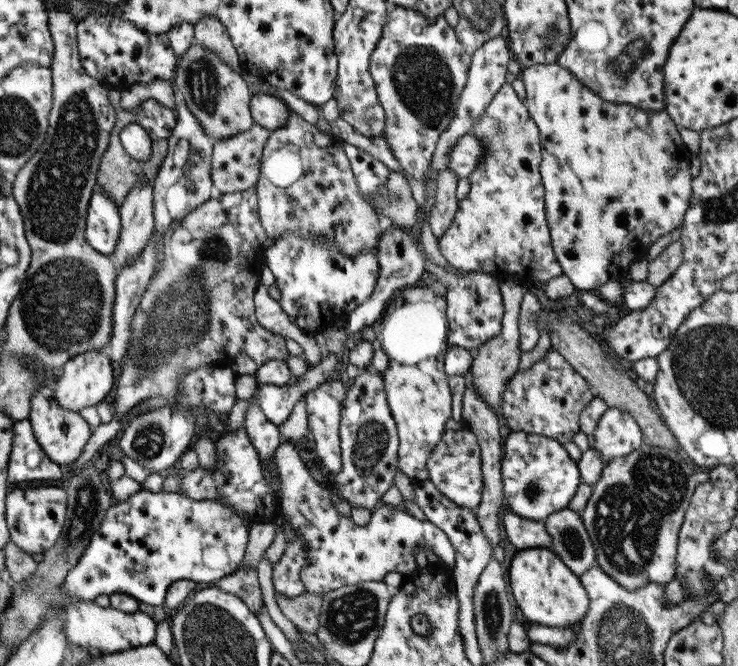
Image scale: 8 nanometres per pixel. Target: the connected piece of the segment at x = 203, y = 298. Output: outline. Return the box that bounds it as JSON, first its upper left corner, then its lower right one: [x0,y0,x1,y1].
[63,186,288,471]

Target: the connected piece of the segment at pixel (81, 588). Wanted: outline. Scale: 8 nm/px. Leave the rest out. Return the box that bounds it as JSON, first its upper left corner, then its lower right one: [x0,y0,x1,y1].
[60,488,248,606]

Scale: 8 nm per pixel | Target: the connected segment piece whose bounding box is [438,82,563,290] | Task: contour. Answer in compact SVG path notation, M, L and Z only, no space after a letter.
M506 82L501 88L493 95L491 102L487 105L487 108L483 111L481 118L472 124L472 127L468 132L470 135L476 136L478 141L484 146L484 154L480 163L475 167L475 170L469 174L469 192L464 199L457 201L457 210L455 211L453 220L449 223L449 226L445 229L445 232L438 238L438 249L445 258L446 262L452 267L458 268L462 271L475 271L483 272L494 275L497 279L505 277L513 277L521 286L526 290L529 288L531 282L537 281L545 283L547 280L551 280L556 276L563 274L560 264L555 258L552 251L551 239L549 234L549 227L547 226L546 216L544 213L544 188L541 182L539 174L539 163L541 160L541 145L539 142L539 133L536 124L531 120L528 110L523 102L515 95L513 89L511 89L510 82Z

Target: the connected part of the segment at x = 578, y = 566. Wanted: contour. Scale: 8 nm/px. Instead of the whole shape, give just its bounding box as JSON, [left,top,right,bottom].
[543,508,595,575]

